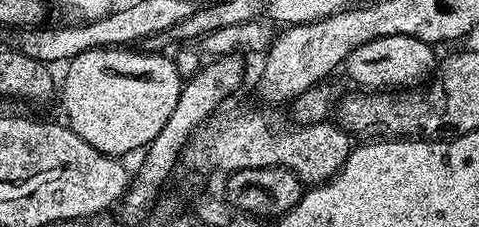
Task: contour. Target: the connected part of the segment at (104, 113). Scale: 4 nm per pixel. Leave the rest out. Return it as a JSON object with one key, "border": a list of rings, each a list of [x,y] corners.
{"border":[[[126,47],[89,49],[67,62],[65,69],[64,79],[62,81],[61,78],[60,81],[60,97],[62,93],[68,127],[102,154],[119,159],[128,153],[143,150],[164,129],[174,112],[184,84],[171,56],[164,53],[143,53]]]}

